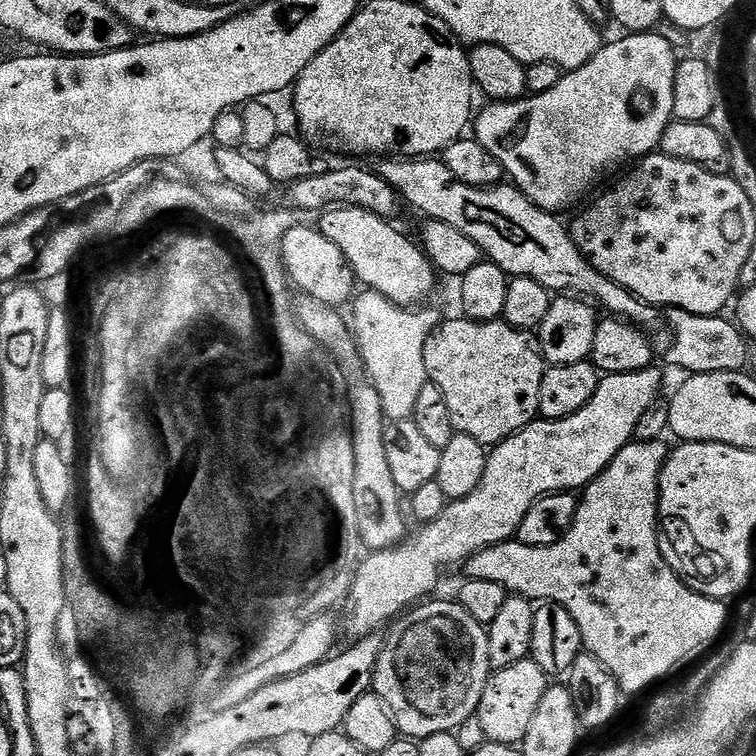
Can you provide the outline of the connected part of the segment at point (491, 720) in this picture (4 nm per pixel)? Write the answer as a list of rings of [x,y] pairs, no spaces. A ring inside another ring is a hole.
[[[532,659],[522,662],[514,662],[514,666],[506,666],[493,671],[486,682],[486,690],[482,690],[482,702],[476,707],[478,722],[482,722],[482,731],[486,734],[486,741],[494,744],[523,745],[526,738],[526,730],[530,730],[530,721],[542,702],[542,694],[550,687],[550,677],[542,671]]]

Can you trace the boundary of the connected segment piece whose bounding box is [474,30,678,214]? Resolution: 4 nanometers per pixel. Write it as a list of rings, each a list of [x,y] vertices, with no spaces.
[[[653,30],[621,35],[621,40],[616,40],[613,44],[605,43],[600,47],[594,54],[594,58],[590,58],[590,62],[586,62],[581,68],[565,71],[561,75],[564,77],[553,88],[548,88],[545,92],[538,93],[537,96],[529,95],[527,98],[519,100],[489,103],[487,105],[489,108],[484,108],[481,112],[479,109],[478,115],[475,117],[474,138],[487,152],[494,156],[504,168],[505,177],[519,188],[533,204],[539,208],[545,208],[547,212],[553,214],[563,213],[563,208],[578,203],[603,176],[618,171],[623,164],[629,163],[628,165],[631,165],[633,162],[639,162],[645,156],[653,155],[659,149],[662,134],[666,130],[666,126],[671,124],[674,119],[672,114],[674,110],[674,74],[676,73],[678,55],[676,56],[675,50],[672,49],[671,42],[666,37],[659,36],[658,33],[659,31]]]

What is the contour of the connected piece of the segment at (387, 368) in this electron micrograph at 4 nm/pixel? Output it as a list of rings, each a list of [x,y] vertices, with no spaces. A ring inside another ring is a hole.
[[[371,290],[361,291],[351,301],[352,335],[360,348],[364,370],[378,390],[382,410],[389,421],[411,420],[418,393],[422,391],[422,386],[430,383],[424,351],[430,334],[442,322],[442,315],[438,309],[428,307],[420,306],[413,310],[390,302],[385,296],[379,296]]]

